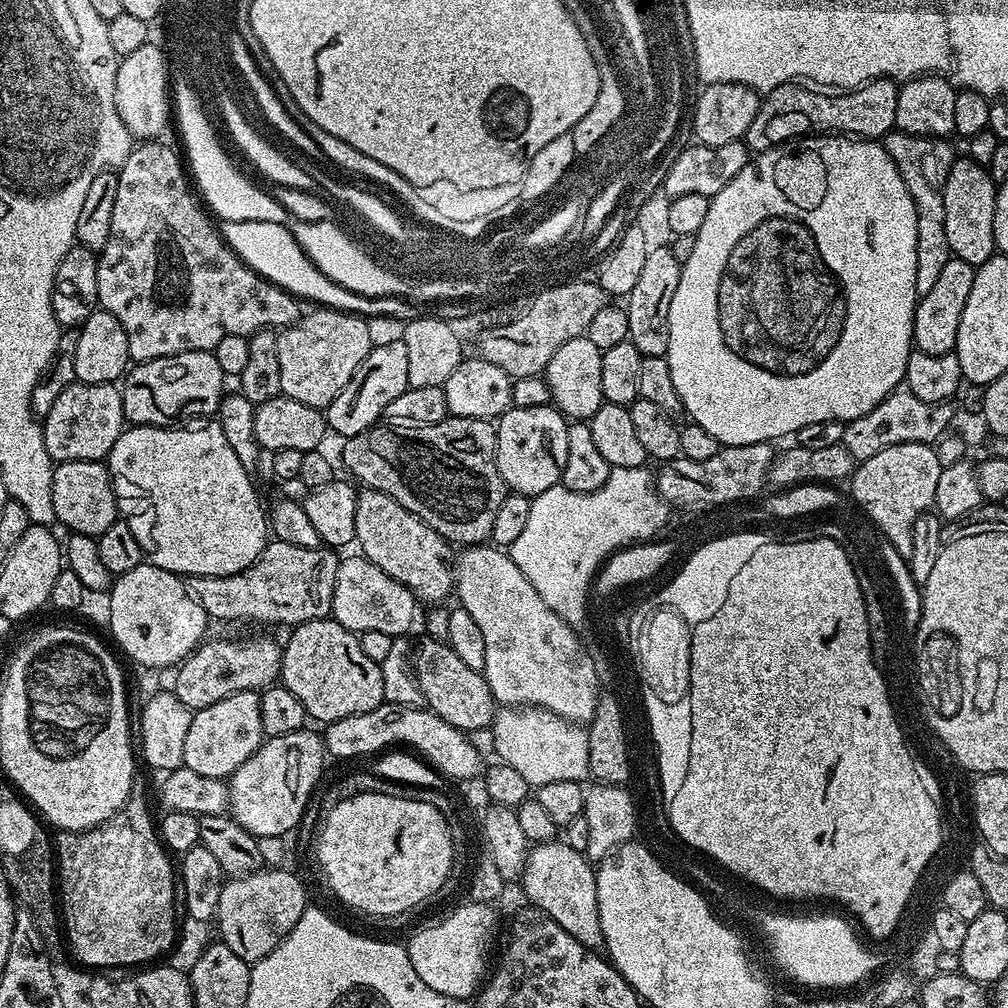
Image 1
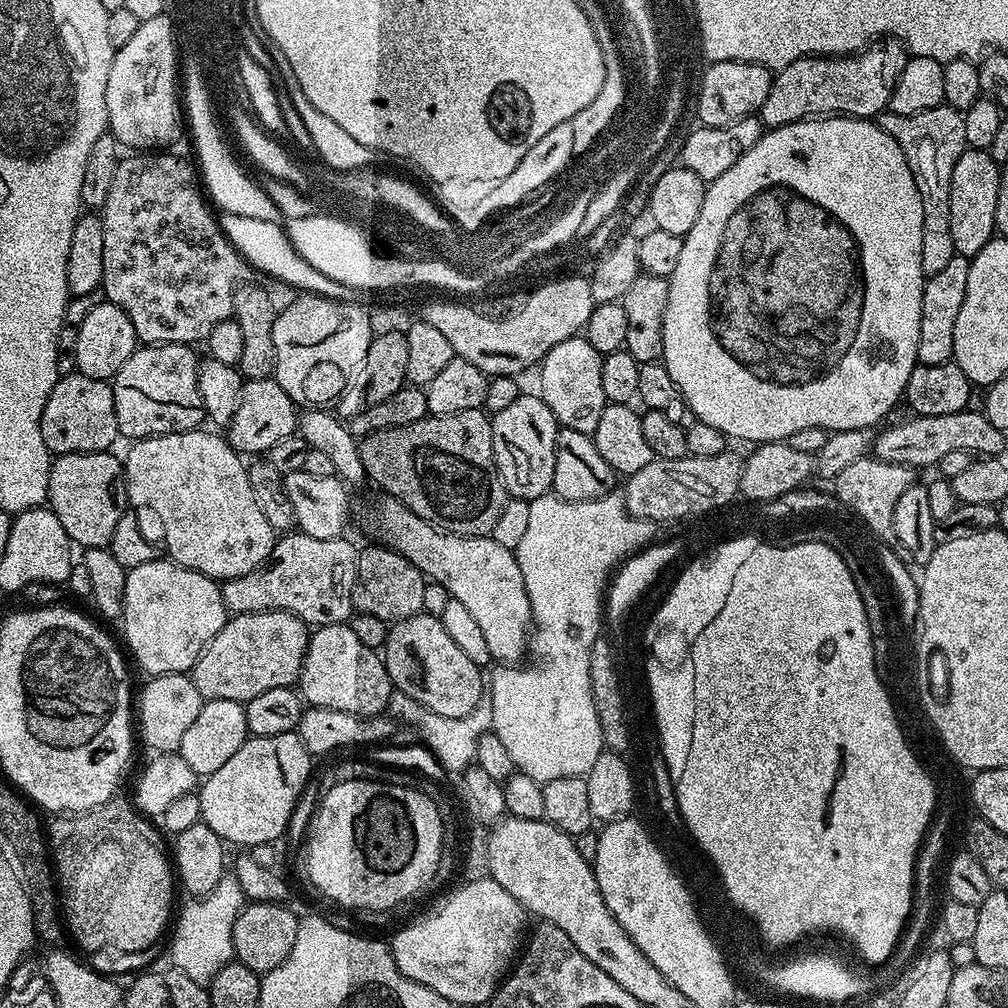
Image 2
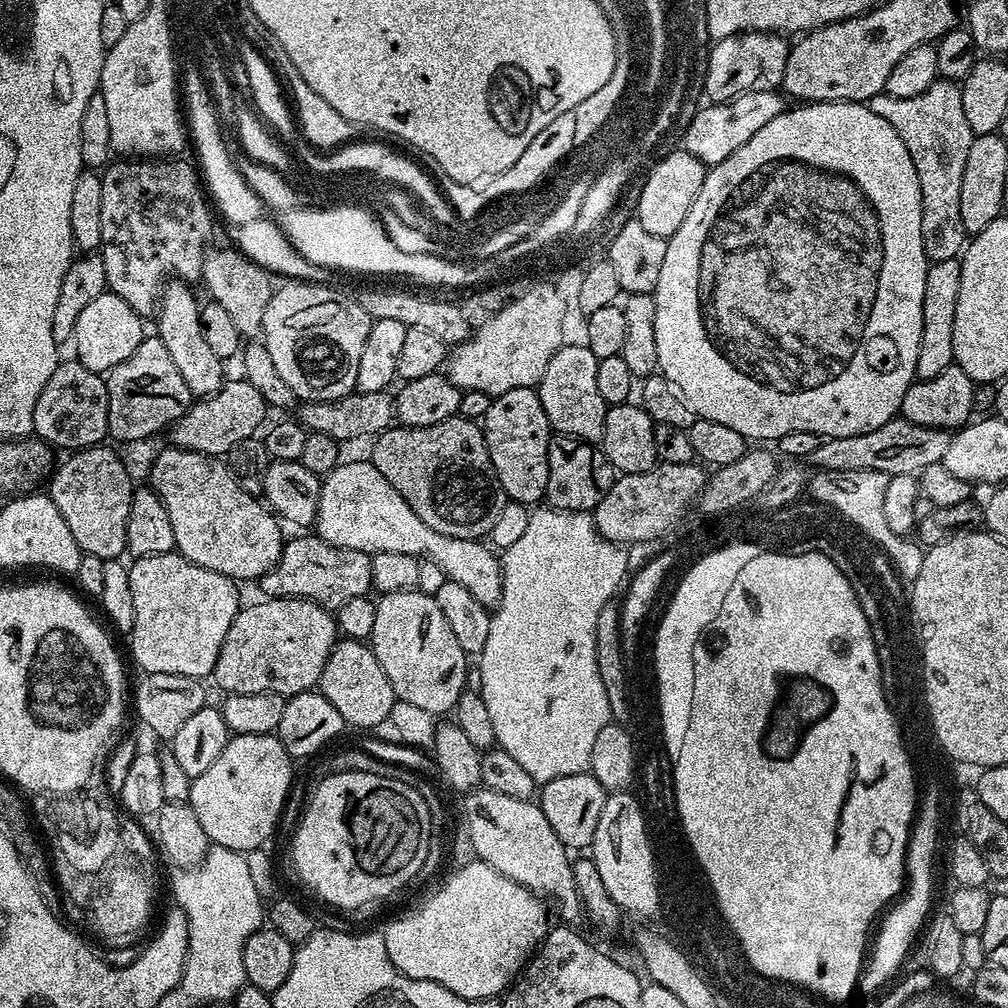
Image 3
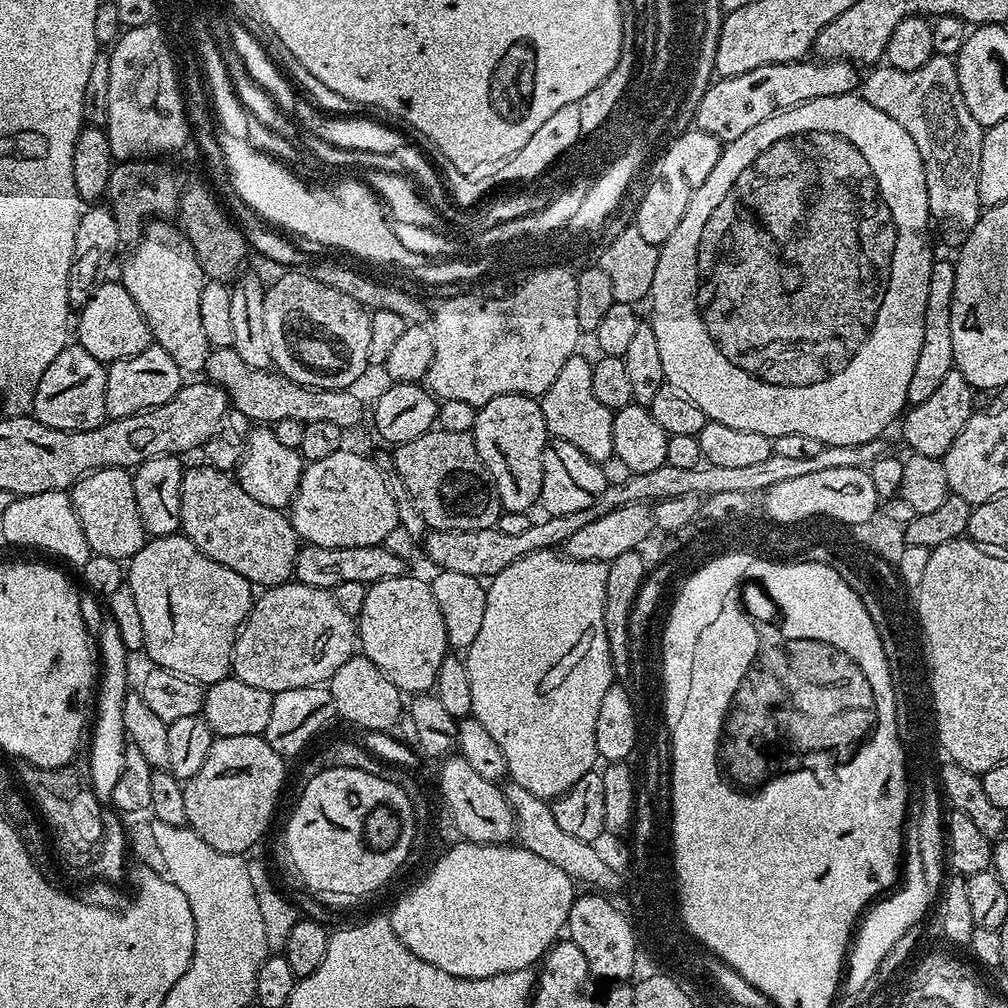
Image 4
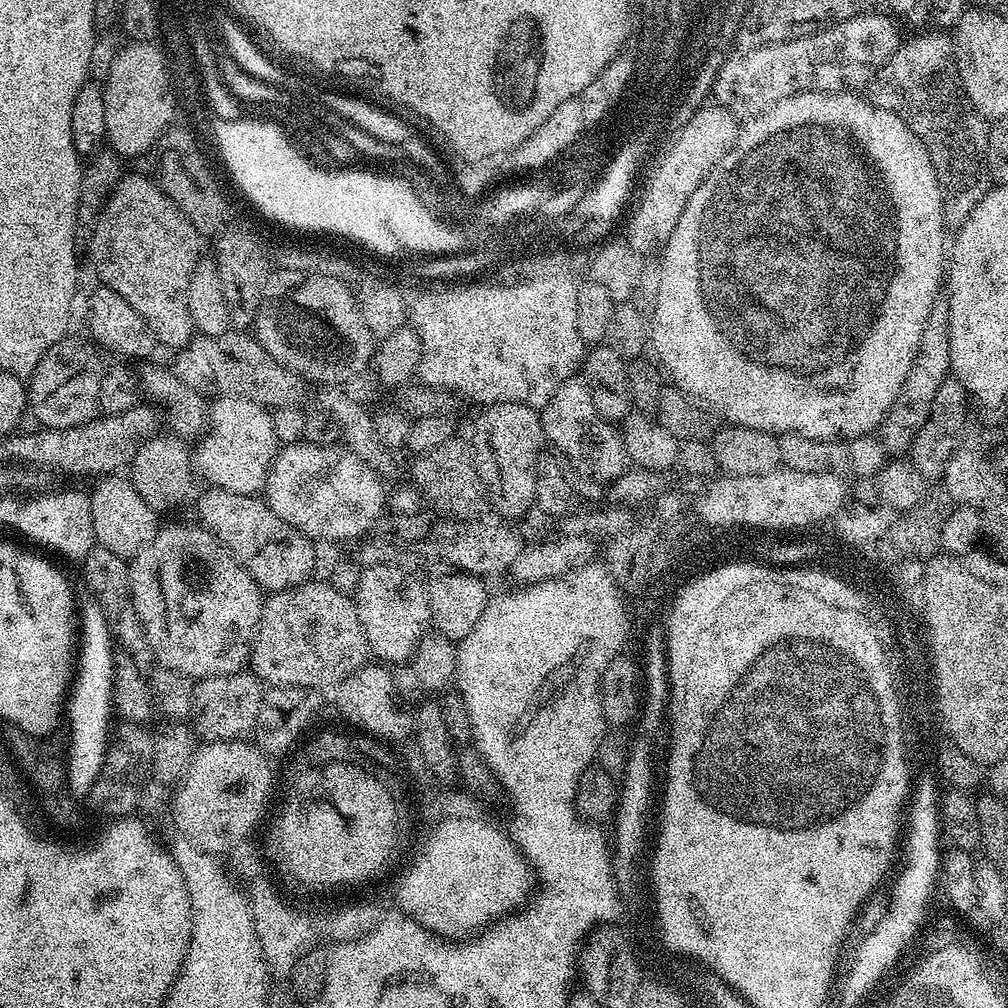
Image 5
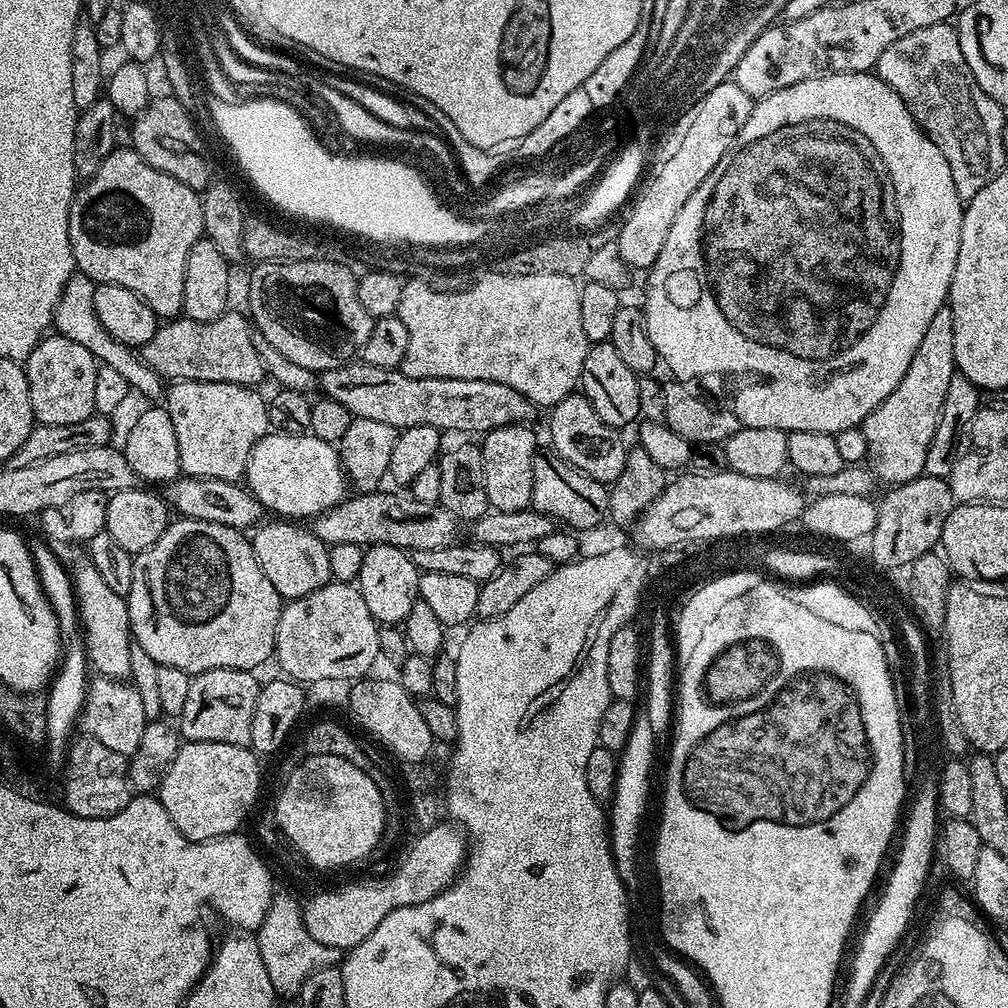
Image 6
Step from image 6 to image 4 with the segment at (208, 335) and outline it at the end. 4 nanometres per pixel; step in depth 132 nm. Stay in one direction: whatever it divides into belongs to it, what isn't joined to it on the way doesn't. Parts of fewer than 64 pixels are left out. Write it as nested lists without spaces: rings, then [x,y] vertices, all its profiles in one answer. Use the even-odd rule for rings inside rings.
[[[212,348],[204,367],[207,379],[228,393],[231,407],[236,408],[248,420],[257,425],[271,426],[282,418],[294,418],[304,425],[310,422],[334,422],[345,430],[356,428],[360,419],[365,419],[366,404],[355,396],[355,391],[346,388],[307,388],[294,382],[279,370],[246,366],[233,348]]]

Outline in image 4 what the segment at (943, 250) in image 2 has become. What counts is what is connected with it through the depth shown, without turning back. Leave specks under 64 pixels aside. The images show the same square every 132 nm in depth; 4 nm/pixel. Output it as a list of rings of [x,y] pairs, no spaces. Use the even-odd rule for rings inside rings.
[[[935,54],[924,66],[909,72],[873,67],[869,71],[873,72],[865,75],[858,85],[860,97],[870,102],[874,110],[890,114],[890,118],[894,118],[894,122],[914,138],[926,174],[928,215],[935,235],[937,232],[952,250],[959,249],[966,242],[980,220],[982,205],[978,196],[978,174],[985,131],[976,121],[977,113],[966,110],[966,98],[962,98],[962,86],[958,86],[956,66],[952,56]],[[904,99],[908,99],[921,113],[908,112],[904,116]]]

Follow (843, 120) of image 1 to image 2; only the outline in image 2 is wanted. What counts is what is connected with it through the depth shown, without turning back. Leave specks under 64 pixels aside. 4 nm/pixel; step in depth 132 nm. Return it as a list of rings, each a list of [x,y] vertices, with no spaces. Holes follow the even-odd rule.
[[[876,42],[871,46],[852,53],[851,56],[839,58],[817,58],[803,56],[800,60],[790,62],[790,66],[779,69],[773,75],[770,94],[762,102],[759,118],[765,129],[781,128],[784,124],[793,124],[809,118],[826,116],[854,116],[857,118],[876,118],[889,107],[891,94],[896,88],[896,81],[904,68],[906,49],[899,42]]]

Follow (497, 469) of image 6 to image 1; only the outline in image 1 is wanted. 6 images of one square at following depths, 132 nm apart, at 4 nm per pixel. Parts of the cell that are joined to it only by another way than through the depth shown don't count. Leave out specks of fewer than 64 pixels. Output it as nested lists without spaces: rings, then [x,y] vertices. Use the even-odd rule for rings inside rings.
[[[551,403],[525,408],[511,407],[498,417],[495,425],[496,465],[498,474],[511,491],[531,498],[563,481],[568,425],[564,413]]]

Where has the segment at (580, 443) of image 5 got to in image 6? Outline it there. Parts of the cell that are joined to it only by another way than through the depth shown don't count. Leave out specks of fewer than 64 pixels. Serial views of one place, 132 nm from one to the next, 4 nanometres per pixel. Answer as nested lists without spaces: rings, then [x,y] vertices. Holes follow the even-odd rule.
[[[583,394],[567,396],[562,402],[558,402],[551,412],[552,421],[548,424],[548,432],[552,435],[551,451],[591,480],[597,480],[605,486],[615,482],[618,474],[622,474],[626,455],[625,445],[622,446],[616,441],[617,429],[600,421]]]

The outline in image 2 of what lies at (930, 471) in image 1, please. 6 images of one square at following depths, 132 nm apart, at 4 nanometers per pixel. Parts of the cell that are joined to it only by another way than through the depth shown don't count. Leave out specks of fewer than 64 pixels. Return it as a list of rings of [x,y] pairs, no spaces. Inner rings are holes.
[[[865,456],[844,468],[832,482],[835,496],[879,539],[889,545],[897,543],[893,528],[894,508],[902,494],[915,483],[916,474],[904,464],[886,463],[875,456]]]

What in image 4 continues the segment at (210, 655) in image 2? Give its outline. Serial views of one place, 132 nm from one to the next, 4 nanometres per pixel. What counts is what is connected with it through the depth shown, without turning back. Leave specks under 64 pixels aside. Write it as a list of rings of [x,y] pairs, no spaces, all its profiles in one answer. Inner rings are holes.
[[[285,582],[265,588],[255,597],[244,627],[236,635],[230,672],[235,679],[246,682],[246,686],[258,686],[258,690],[273,694],[282,690],[315,688],[327,685],[338,666],[350,659],[357,648],[357,621],[350,614],[346,614],[346,610],[339,608],[329,589]]]

